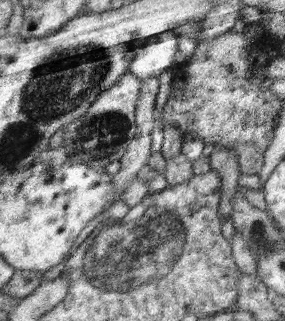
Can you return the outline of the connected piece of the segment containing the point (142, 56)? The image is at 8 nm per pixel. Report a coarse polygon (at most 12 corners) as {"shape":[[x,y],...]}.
{"shape":[[171,30],[137,48],[129,73],[142,82],[176,64]]}

